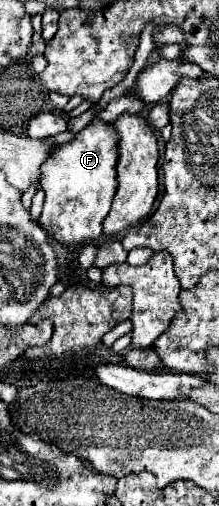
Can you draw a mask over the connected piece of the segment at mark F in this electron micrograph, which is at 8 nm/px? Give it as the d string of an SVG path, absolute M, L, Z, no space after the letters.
M93 119L75 139L51 151L41 165L41 189L45 191L45 205L39 223L53 239L65 245L93 243L103 233L103 219L109 213L117 189L115 165L119 159L119 137L113 125Z

